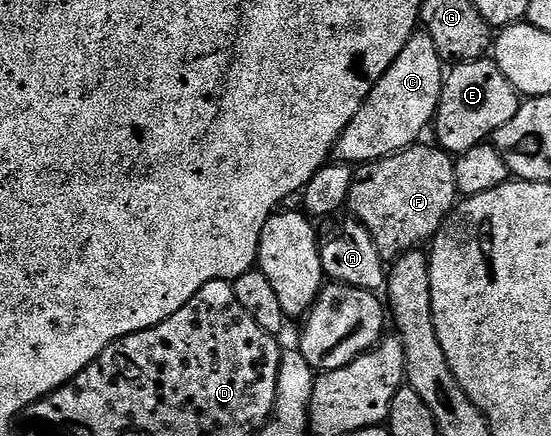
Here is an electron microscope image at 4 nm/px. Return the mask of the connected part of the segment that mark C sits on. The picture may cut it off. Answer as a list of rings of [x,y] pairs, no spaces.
[[[423,30],[413,32],[402,54],[398,54],[398,58],[394,58],[394,62],[380,75],[358,114],[354,114],[350,126],[342,130],[334,149],[335,159],[359,166],[411,148],[427,128],[429,131],[436,119],[445,75],[446,64],[438,54],[438,46],[434,46],[434,38]]]

